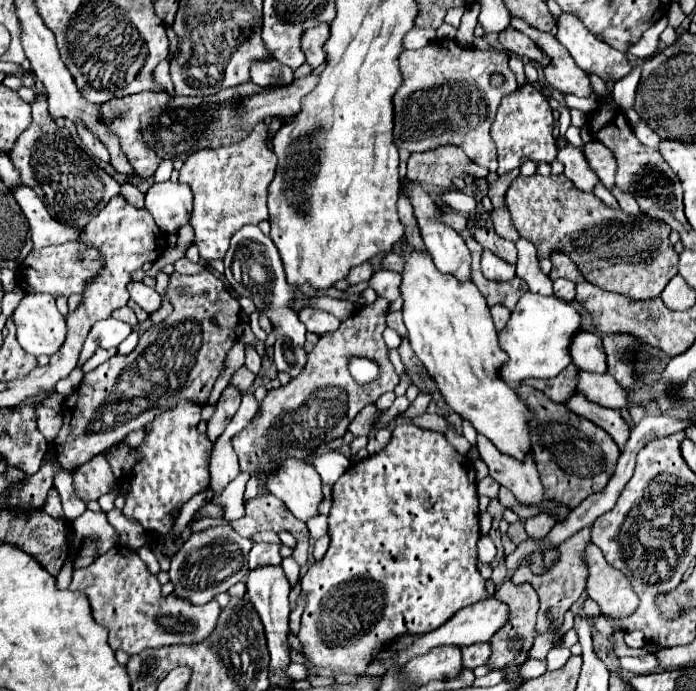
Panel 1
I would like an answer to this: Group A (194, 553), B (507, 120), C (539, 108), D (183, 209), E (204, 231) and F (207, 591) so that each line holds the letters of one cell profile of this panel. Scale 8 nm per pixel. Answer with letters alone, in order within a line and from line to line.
A F
B C
D
E

